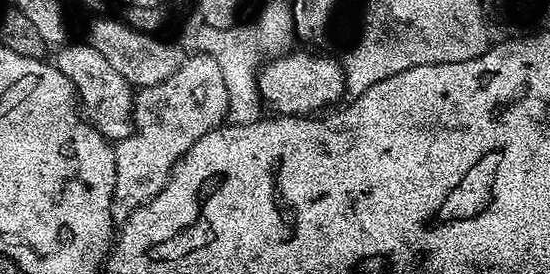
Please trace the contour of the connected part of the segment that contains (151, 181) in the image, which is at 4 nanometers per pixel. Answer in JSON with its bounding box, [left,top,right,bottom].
[111,53,227,221]

